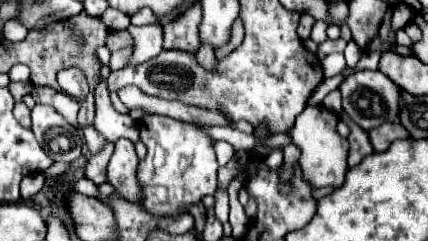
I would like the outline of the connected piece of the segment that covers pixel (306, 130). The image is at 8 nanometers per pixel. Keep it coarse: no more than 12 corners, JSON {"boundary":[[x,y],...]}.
{"boundary":[[306,107],[290,131],[312,187],[342,187],[338,115]]}

